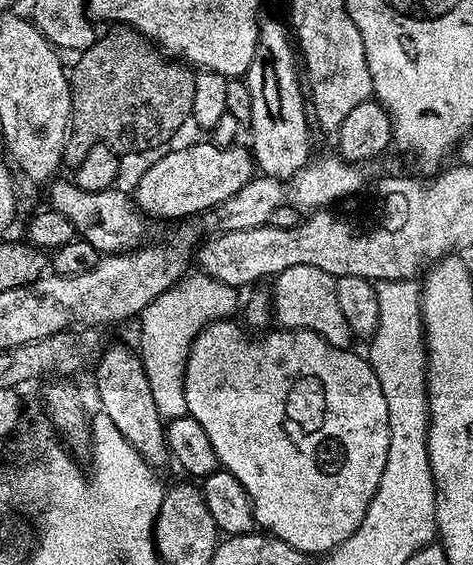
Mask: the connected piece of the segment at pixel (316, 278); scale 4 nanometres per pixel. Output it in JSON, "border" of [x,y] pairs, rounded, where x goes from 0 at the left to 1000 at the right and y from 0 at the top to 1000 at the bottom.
{"border":[[[611,471],[611,478],[592,481],[577,496],[579,565],[592,566],[600,582],[670,591],[706,616],[742,616],[746,589],[712,535],[708,497],[710,490],[670,478],[670,471]]]}

